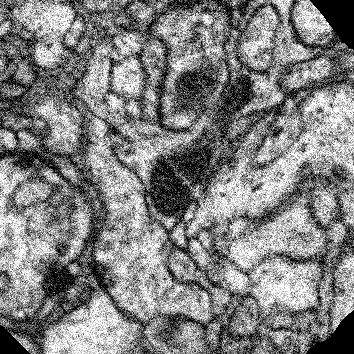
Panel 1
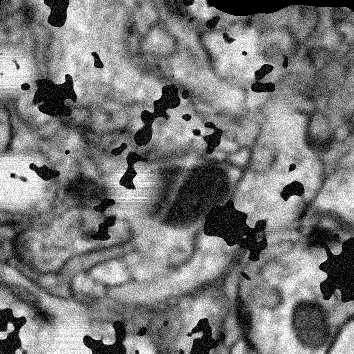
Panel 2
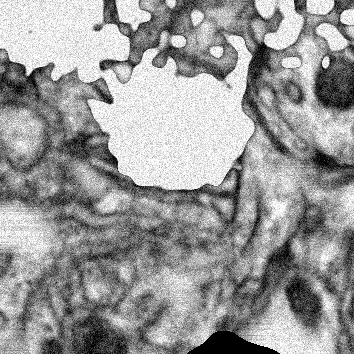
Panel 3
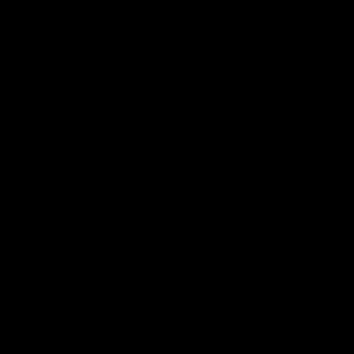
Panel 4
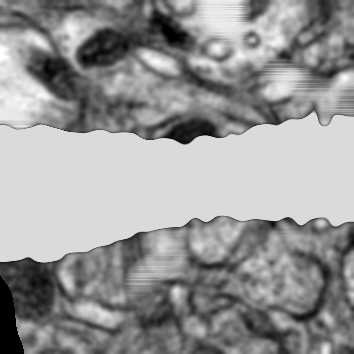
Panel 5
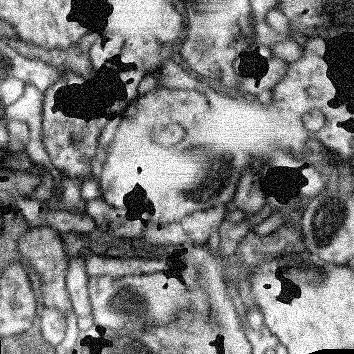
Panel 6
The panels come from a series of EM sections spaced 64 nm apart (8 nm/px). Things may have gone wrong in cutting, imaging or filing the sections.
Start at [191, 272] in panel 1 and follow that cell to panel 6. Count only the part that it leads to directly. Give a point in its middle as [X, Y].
[249, 199]

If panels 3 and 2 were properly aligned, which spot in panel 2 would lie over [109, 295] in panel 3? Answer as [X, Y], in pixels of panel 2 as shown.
[168, 47]

